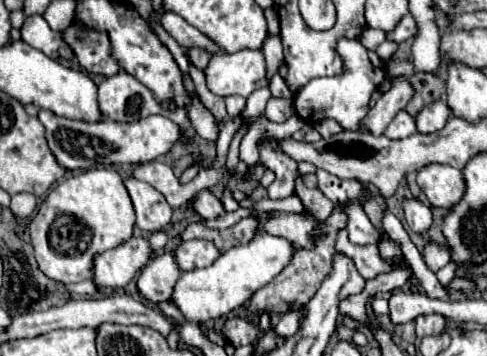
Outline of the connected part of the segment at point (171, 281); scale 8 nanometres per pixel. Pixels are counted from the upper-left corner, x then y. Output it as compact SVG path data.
M162 252L154 256L140 272L138 290L144 298L148 298L154 304L170 300L180 274L182 270L178 268L174 252Z

